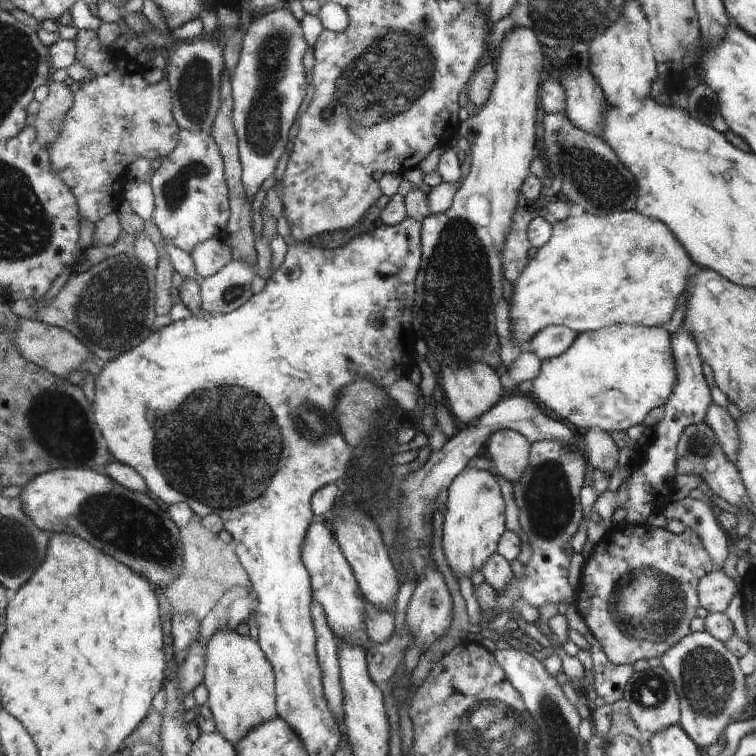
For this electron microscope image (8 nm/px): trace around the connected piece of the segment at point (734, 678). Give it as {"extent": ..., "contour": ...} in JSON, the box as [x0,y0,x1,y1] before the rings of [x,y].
{"extent":[659,631,752,750],"contour":[[[692,631],[659,659],[664,670],[674,680],[682,703],[682,720],[679,725],[702,750],[712,746],[732,720],[748,720],[746,710],[752,700],[744,684],[744,674],[738,666],[738,658],[721,640],[706,631]]]}

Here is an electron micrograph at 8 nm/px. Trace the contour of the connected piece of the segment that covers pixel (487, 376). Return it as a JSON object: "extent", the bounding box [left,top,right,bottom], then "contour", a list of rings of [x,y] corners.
{"extent":[442,362,502,425],"contour":[[[485,362],[471,363],[466,367],[450,368],[442,370],[443,390],[448,408],[454,412],[454,416],[467,425],[475,424],[484,413],[494,408],[502,400],[502,384],[498,374]]]}

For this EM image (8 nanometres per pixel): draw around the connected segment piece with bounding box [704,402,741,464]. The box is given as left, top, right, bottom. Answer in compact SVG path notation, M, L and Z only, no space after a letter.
M713 402L707 410L704 421L712 428L714 434L717 434L719 442L722 444L723 453L728 460L735 464L741 447L737 422L732 419L732 416L725 408Z

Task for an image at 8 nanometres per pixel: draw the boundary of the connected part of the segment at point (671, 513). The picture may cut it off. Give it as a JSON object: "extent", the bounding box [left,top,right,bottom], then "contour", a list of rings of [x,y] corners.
{"extent":[661,497,732,569],"contour":[[[685,497],[668,503],[661,513],[670,520],[676,518],[688,529],[695,530],[703,541],[708,554],[716,565],[722,569],[726,558],[732,556],[728,552],[728,538],[717,521],[717,510],[701,499]]]}

